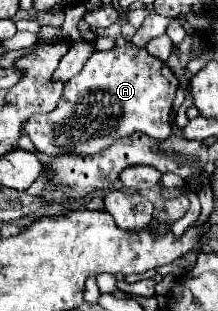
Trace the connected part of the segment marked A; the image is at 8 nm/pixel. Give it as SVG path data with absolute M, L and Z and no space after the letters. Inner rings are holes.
M127 42L127 46L97 50L83 70L65 84L59 106L49 114L33 116L23 132L45 156L93 156L137 132L161 142L171 134L169 110L177 88L173 70L143 46Z

